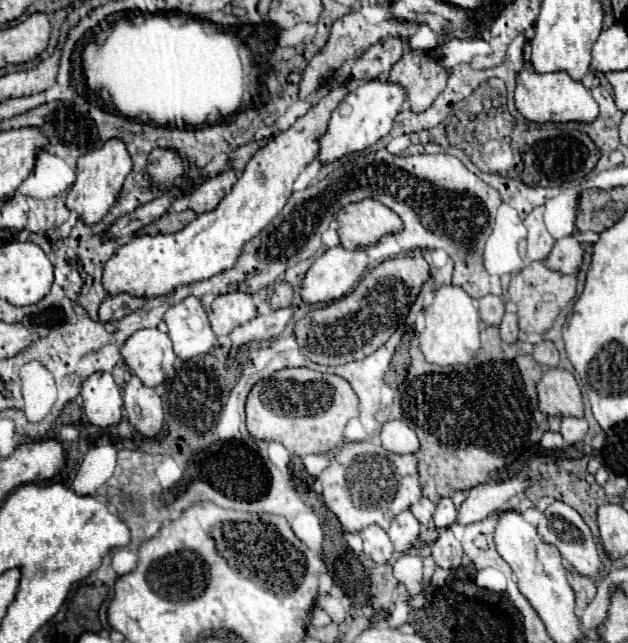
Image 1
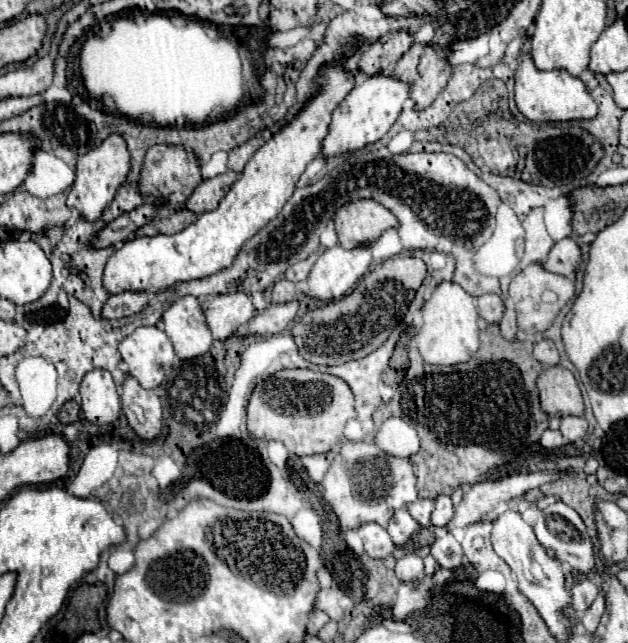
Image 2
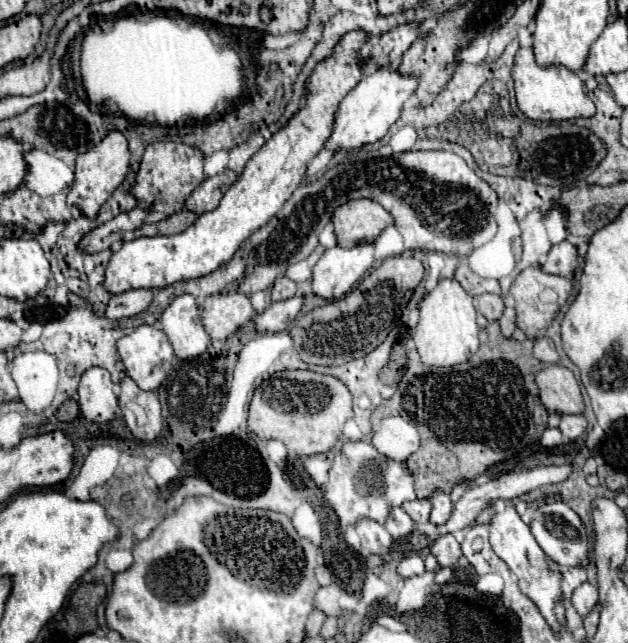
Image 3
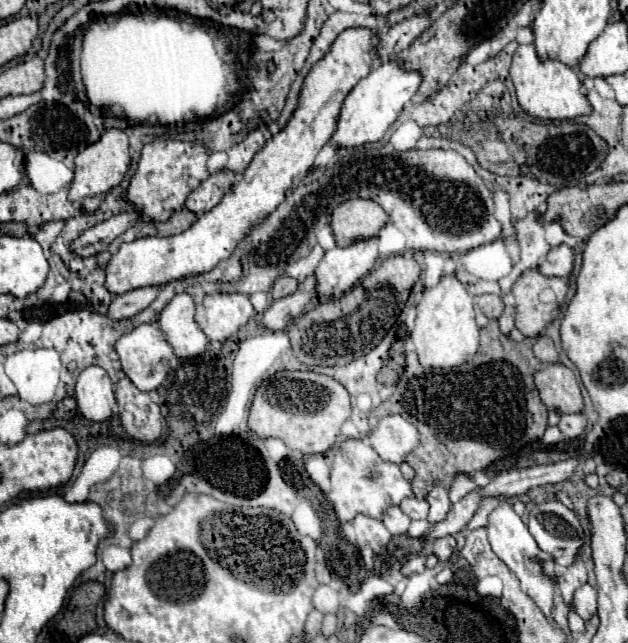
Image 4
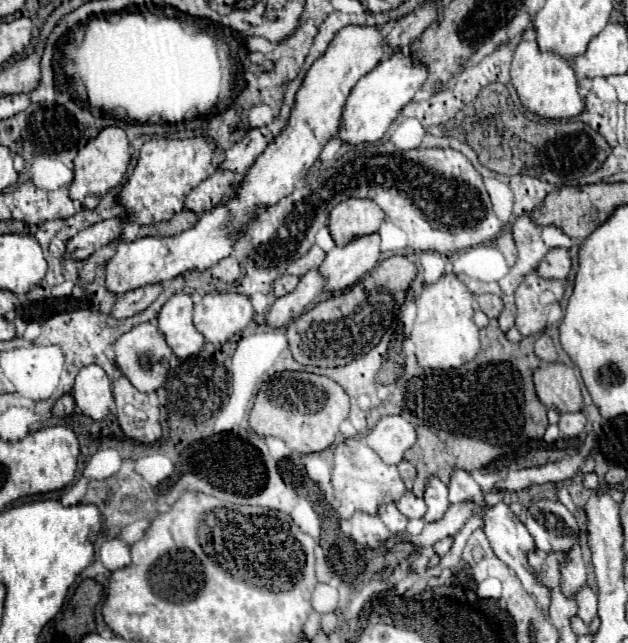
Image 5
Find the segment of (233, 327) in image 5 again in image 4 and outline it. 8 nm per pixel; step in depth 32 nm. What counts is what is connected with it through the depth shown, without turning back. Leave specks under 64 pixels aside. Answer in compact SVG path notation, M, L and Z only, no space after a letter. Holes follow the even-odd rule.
M244 294L204 296L196 306L196 324L210 342L224 342L254 318L250 298Z

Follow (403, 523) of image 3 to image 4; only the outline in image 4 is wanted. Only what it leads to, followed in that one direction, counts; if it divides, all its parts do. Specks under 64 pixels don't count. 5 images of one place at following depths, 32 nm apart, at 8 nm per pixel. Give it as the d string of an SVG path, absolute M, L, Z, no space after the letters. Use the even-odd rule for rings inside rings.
M388 506L384 510L384 518L382 522L386 524L386 528L390 530L390 534L398 536L398 534L406 534L408 526L410 526L410 518L398 508L398 506Z

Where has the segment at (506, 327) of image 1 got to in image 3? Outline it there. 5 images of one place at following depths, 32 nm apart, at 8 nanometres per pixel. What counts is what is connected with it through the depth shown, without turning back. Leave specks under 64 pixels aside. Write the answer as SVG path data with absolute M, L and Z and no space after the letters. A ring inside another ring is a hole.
M508 306L508 308L504 310L502 318L500 318L500 330L502 330L502 334L504 334L506 338L510 338L510 336L512 336L512 332L516 330L516 324L514 324L514 320L516 320L514 308L512 308L512 306Z

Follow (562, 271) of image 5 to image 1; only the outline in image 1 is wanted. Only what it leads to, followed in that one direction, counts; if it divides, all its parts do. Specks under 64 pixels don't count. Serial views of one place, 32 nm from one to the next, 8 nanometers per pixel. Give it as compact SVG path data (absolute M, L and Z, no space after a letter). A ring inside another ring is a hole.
M566 236L566 238L560 238L554 244L550 256L546 258L546 266L550 270L574 276L578 272L580 262L582 262L582 254L584 254L584 250L582 250L578 238L576 236Z

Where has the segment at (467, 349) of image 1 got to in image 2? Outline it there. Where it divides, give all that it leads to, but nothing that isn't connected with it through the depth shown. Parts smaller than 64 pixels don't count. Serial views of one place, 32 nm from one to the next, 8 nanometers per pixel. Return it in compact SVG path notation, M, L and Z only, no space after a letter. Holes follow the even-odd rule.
M440 282L430 300L426 300L422 306L422 328L414 336L424 362L434 366L454 366L468 362L480 346L476 320L478 312L474 306L474 298L456 282Z

